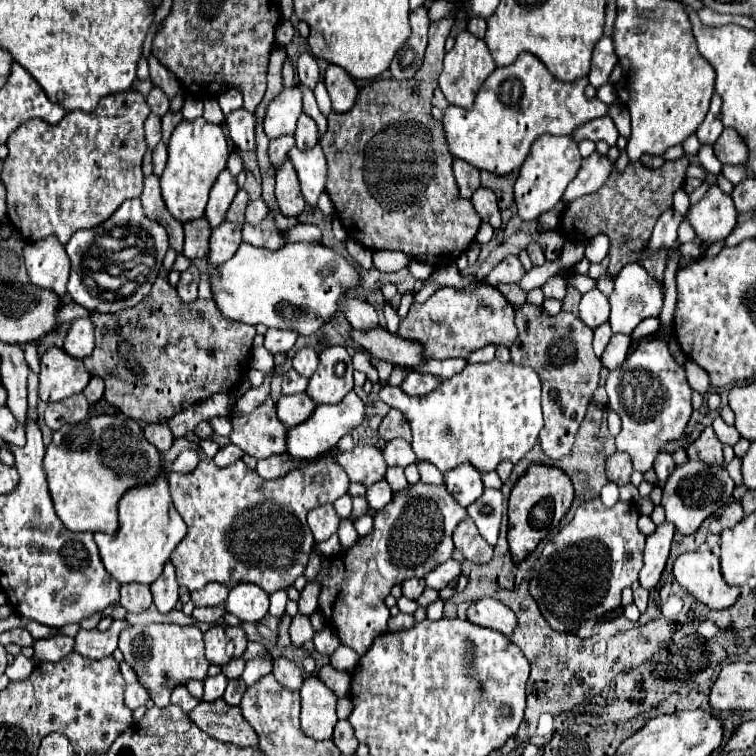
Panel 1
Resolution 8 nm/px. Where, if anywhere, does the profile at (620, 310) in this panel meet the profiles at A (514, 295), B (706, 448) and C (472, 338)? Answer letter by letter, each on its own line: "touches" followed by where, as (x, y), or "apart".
A: apart
B: apart
C: apart

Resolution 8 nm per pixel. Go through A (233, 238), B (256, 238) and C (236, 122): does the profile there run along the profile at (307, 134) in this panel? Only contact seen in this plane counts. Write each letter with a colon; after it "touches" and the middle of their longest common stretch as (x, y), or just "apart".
A: apart
B: apart
C: apart

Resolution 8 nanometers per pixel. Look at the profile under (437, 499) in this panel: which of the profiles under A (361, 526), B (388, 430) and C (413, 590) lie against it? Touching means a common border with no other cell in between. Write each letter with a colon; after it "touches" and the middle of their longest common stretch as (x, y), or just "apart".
A: touches (371, 531)
B: apart
C: touches (411, 578)

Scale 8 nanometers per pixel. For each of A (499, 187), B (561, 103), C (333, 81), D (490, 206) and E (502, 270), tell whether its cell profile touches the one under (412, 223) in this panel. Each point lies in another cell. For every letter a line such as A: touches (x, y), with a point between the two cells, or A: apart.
A: apart
B: touches (446, 139)
C: touches (350, 107)
D: touches (475, 210)
E: apart

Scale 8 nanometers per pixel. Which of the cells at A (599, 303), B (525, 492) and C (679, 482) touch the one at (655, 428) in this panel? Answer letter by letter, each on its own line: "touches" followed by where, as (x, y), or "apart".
A: apart
B: apart
C: apart

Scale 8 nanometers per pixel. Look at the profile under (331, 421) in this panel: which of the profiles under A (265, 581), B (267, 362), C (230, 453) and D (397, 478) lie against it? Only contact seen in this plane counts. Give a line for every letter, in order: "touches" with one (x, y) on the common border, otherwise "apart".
A: touches (318, 455)
B: apart
C: apart
D: apart

